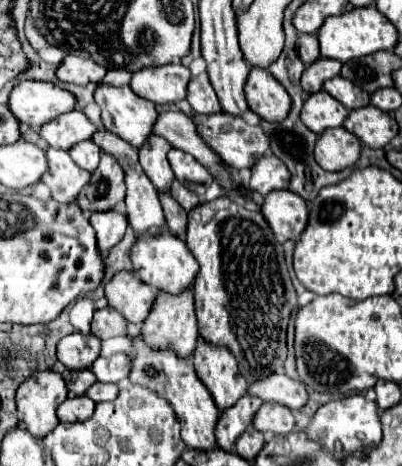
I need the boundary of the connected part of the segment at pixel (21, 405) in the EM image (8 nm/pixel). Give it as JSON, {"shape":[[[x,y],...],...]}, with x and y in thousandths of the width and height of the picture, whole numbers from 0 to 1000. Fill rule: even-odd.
{"shape":[[[92,796],[72,813],[62,813],[42,830],[42,882],[47,882],[47,903],[62,908],[77,933],[87,938],[112,938],[122,925],[132,925],[147,908],[137,878],[167,856],[167,826],[142,796]]]}

